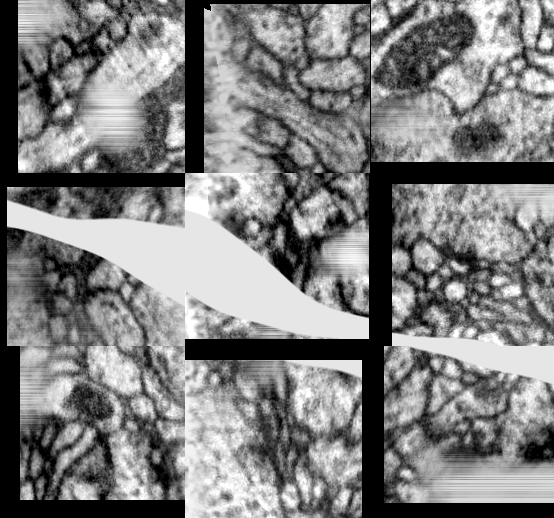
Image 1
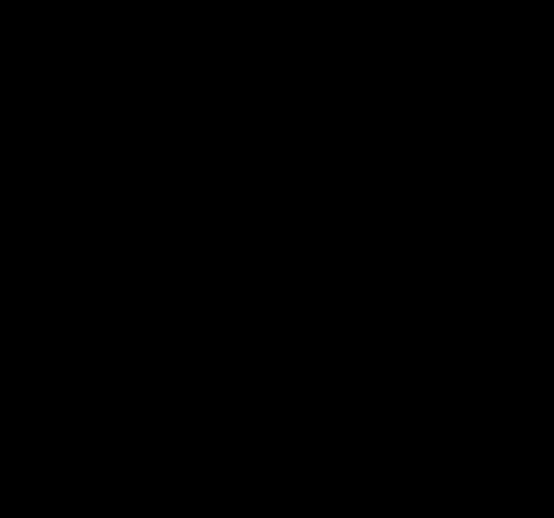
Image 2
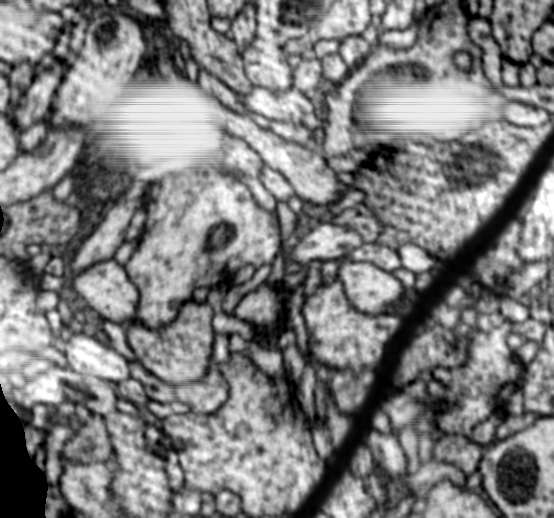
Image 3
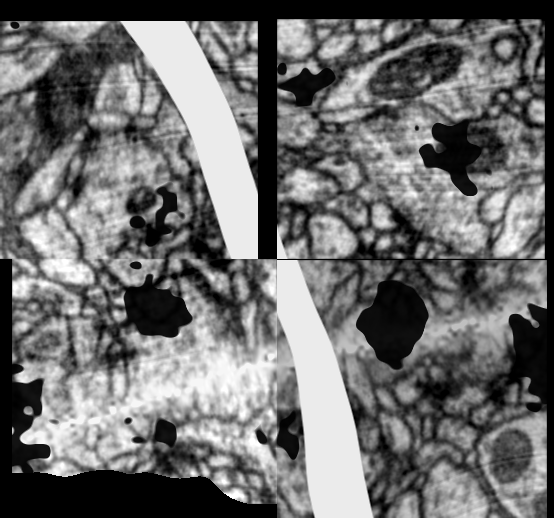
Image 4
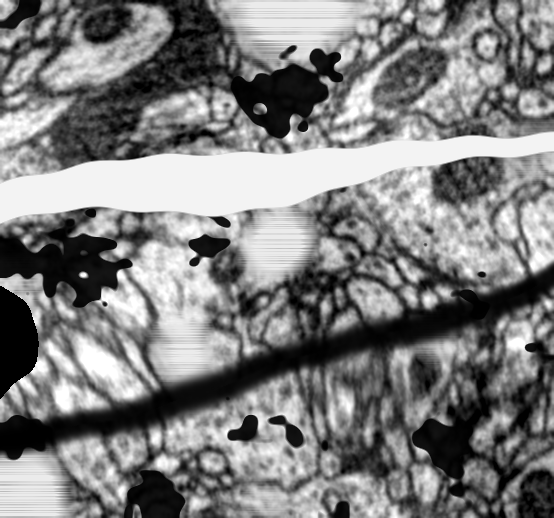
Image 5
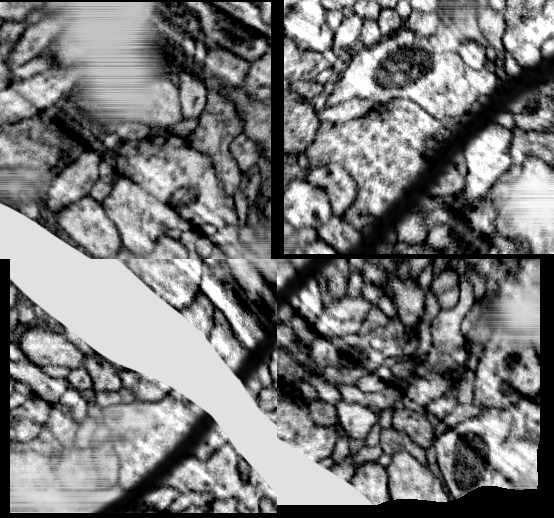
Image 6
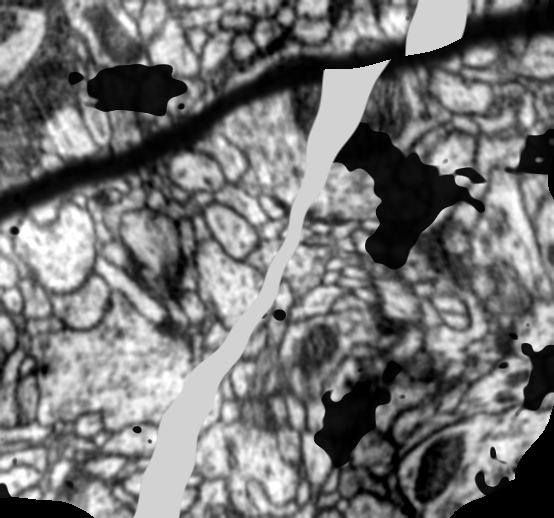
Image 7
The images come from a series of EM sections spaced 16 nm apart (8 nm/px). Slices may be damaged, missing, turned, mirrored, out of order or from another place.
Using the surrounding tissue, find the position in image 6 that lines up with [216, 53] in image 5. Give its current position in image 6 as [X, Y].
[184, 37]

